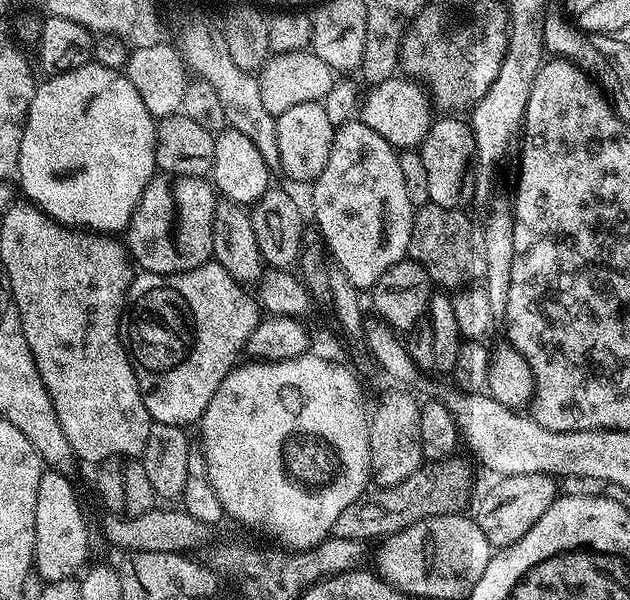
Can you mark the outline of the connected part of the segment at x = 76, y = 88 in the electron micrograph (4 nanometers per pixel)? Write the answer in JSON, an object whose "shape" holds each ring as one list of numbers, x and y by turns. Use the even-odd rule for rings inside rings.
{"shape":[[88,64,81,68,73,68,64,74,53,74,44,77,35,87,35,95,29,104,29,112,27,113,25,128,21,136,21,152,19,153,19,169,17,171,17,179,19,178,19,184,17,183,18,189,23,189,22,197,26,201,44,210,60,226,78,228,83,232,94,232,106,236,118,235,118,230,119,233,126,231,127,225,131,222,133,212,145,192,145,188,151,183,151,179,157,173,155,165,156,125,156,119,151,117,149,108,145,108,145,104,141,101,141,96,137,96,137,88,133,88,133,84,129,84,126,73,110,70,104,66]]}

